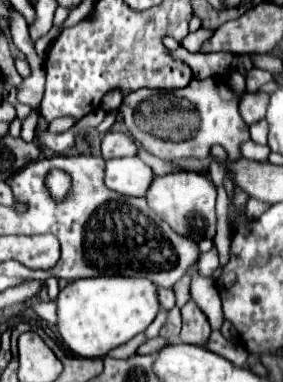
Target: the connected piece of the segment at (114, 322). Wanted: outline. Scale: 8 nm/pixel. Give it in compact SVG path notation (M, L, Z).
M82 278L68 282L58 298L58 330L64 344L84 358L104 358L112 348L144 332L160 310L156 286L144 278Z

